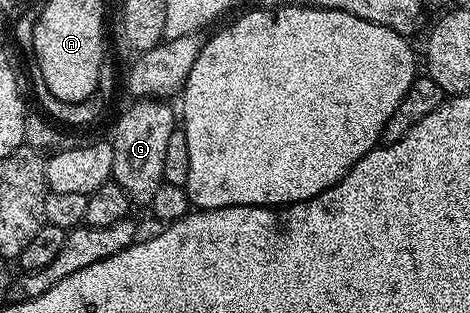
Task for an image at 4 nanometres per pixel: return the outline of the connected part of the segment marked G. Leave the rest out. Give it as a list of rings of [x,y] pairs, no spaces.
[[[146,97],[135,101],[135,104],[115,123],[115,136],[109,139],[113,149],[113,169],[111,179],[131,199],[132,204],[149,205],[157,189],[164,183],[165,148],[169,137],[177,130],[177,111],[170,107],[170,102],[163,99]]]

